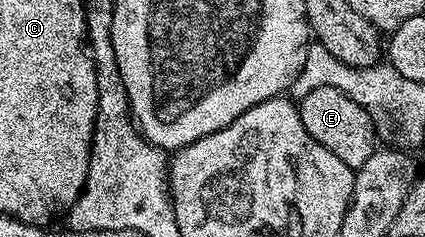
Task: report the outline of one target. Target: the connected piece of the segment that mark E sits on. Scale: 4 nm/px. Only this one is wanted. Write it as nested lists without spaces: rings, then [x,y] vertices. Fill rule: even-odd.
[[[332,86],[313,88],[313,92],[298,99],[297,105],[301,124],[305,124],[305,132],[309,132],[309,136],[313,136],[317,144],[329,148],[333,156],[345,160],[345,164],[349,164],[351,170],[358,170],[361,164],[365,164],[365,160],[369,160],[369,156],[373,156],[377,149],[375,142],[377,123],[366,108],[345,96],[345,92]]]

